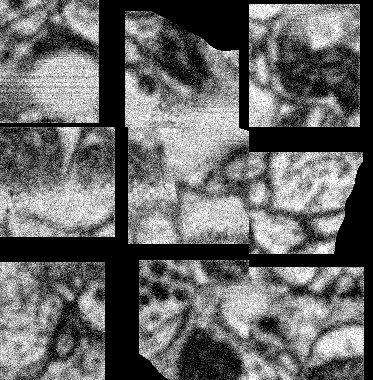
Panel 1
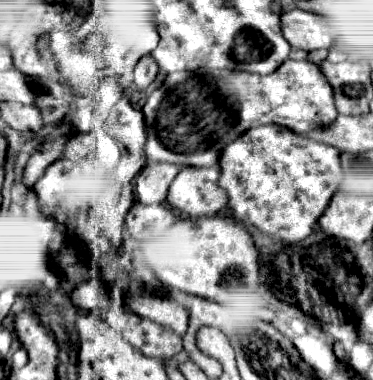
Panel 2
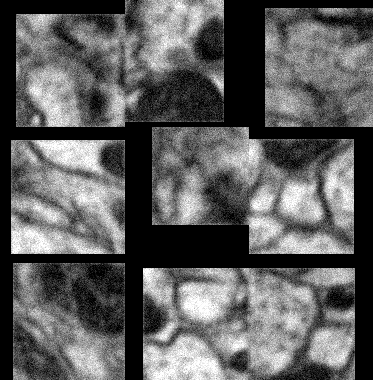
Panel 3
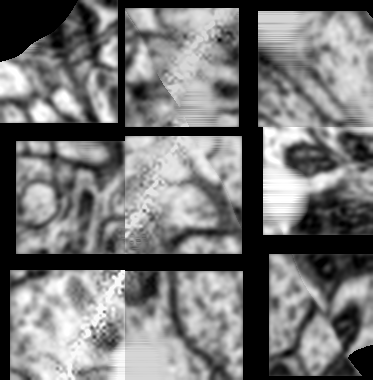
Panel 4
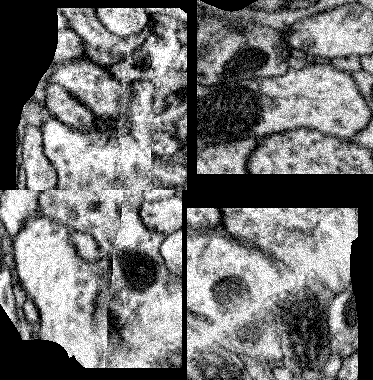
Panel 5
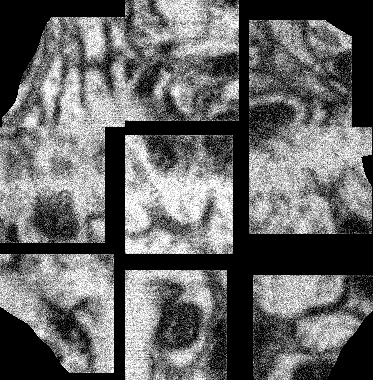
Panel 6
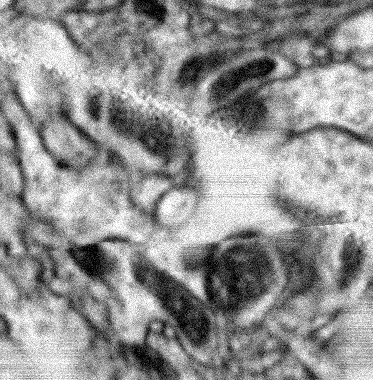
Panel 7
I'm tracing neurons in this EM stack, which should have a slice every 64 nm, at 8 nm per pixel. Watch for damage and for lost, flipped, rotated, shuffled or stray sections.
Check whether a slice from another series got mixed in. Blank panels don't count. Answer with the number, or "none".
1

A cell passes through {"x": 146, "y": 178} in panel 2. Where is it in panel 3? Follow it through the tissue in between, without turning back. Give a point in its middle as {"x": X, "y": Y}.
{"x": 263, "y": 199}

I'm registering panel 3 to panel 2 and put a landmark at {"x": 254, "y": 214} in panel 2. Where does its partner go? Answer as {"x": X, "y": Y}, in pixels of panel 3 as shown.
{"x": 349, "y": 231}

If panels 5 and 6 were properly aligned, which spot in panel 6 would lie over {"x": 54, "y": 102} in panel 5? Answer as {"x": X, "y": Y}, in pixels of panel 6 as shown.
{"x": 86, "y": 67}

